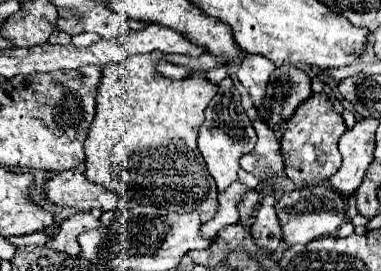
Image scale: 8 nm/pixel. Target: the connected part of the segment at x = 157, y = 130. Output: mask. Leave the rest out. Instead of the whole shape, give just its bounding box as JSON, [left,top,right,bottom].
[85,53,217,223]

